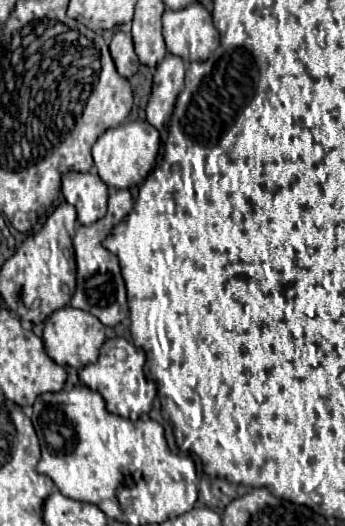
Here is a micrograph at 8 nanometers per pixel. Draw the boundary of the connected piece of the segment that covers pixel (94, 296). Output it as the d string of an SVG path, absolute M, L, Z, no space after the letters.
M111 190L109 210L105 218L97 220L91 226L79 226L77 234L73 236L75 258L77 258L77 290L71 298L71 306L97 316L105 326L117 326L129 314L127 298L125 298L125 282L121 278L119 260L115 254L111 254L103 246L103 240L112 231L113 226L119 224L131 210L133 210L133 198L129 190Z

